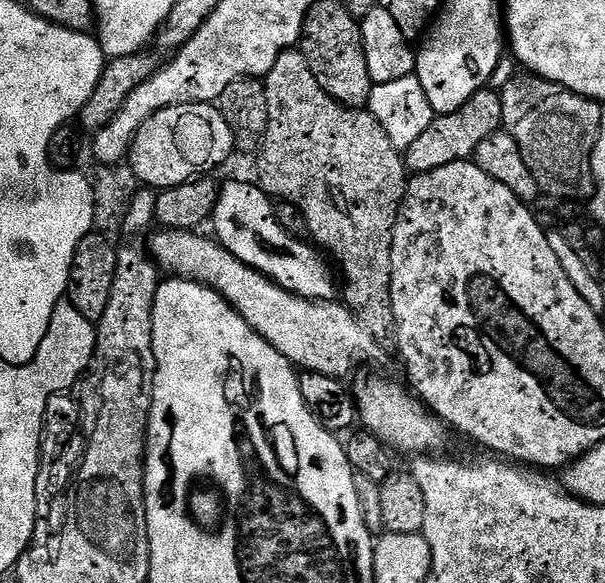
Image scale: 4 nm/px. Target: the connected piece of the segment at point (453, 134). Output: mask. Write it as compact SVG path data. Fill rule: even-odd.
M484 89L478 91L461 109L448 115L435 115L432 123L405 151L405 166L408 172L424 175L441 165L453 165L470 160L475 154L477 145L485 141L494 131L503 125L501 97L498 91Z

